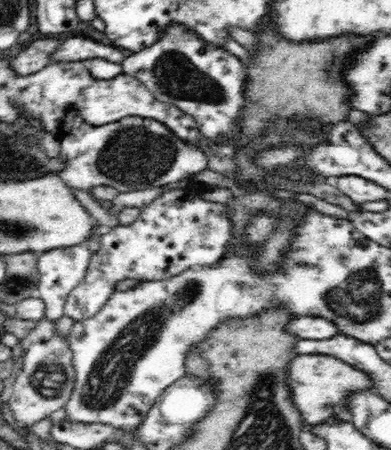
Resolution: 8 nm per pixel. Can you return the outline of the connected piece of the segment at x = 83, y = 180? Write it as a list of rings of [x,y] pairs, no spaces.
[[[71,110],[63,117],[57,136],[61,143],[60,158],[66,164],[58,176],[75,191],[89,192],[97,186],[109,186],[119,193],[148,191],[180,182],[208,169],[208,159],[201,148],[185,143],[155,119],[128,116],[93,126],[85,123],[76,110]]]

